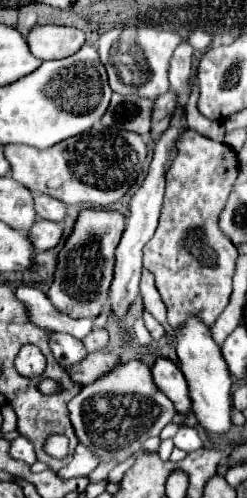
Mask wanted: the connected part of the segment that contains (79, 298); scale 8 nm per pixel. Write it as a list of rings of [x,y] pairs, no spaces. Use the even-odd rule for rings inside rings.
[[[84,208],[64,242],[58,256],[54,282],[48,290],[48,300],[70,318],[96,318],[108,300],[108,288],[114,272],[114,250],[124,232],[124,214],[106,208]]]

